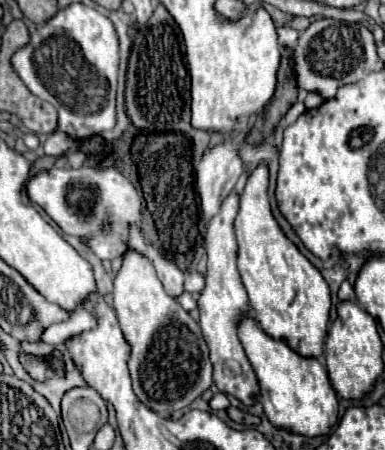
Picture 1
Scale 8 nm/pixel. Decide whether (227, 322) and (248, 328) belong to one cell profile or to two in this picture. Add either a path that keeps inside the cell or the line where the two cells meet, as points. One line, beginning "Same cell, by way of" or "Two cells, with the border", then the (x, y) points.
Two cells, with the border (250, 314), (245, 315), (240, 320), (237, 333), (246, 356), (258, 377), (260, 385), (258, 400)

